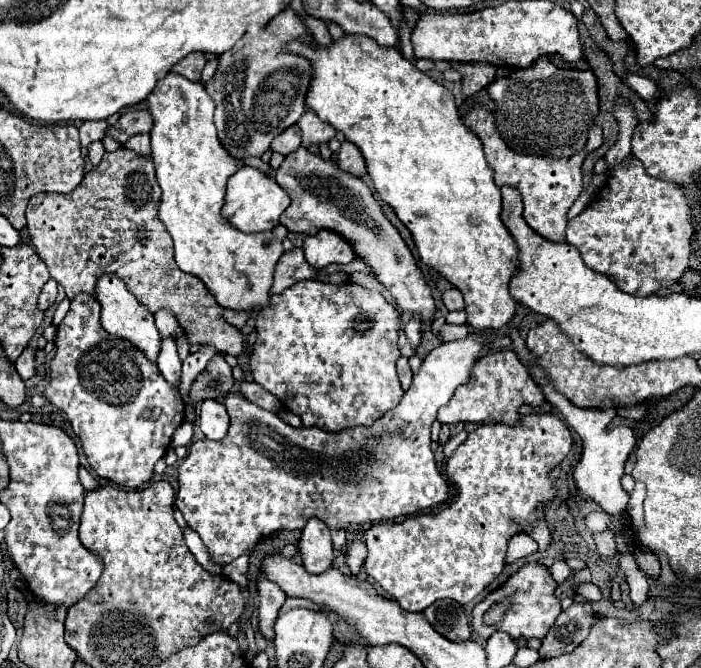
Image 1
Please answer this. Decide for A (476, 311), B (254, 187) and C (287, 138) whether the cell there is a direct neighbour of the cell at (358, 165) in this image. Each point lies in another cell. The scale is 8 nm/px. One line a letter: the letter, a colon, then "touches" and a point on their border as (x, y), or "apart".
A: touches (361, 153)
B: apart
C: apart

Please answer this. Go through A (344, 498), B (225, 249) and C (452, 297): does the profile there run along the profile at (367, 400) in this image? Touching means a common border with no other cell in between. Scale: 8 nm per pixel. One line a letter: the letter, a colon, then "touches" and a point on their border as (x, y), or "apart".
A: touches (355, 426)
B: touches (267, 304)
C: apart

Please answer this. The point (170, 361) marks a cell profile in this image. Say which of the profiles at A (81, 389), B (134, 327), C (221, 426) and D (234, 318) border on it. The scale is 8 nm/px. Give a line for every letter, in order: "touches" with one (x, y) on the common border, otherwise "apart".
A: touches (169, 384)
B: touches (160, 350)
C: apart
D: apart

